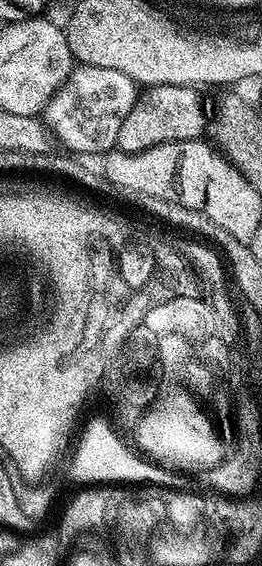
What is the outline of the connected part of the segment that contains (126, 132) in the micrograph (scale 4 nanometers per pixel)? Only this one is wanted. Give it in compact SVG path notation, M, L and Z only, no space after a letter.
M150 86L140 95L135 108L123 120L123 128L119 128L116 149L125 154L139 154L150 150L153 146L167 144L168 142L182 142L192 138L201 138L207 130L207 110L201 107L201 98L196 89L191 86Z

